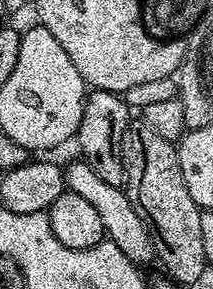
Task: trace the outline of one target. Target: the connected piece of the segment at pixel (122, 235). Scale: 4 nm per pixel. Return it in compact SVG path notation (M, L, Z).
M76 158L71 165L66 165L63 168L63 177L67 183L66 191L81 194L81 198L86 198L97 209L106 239L112 240L117 250L125 254L125 258L129 258L136 266L144 266L143 264L152 263L155 260L155 247L149 238L149 230L145 222L141 222L133 202L120 185L103 181L82 158Z

